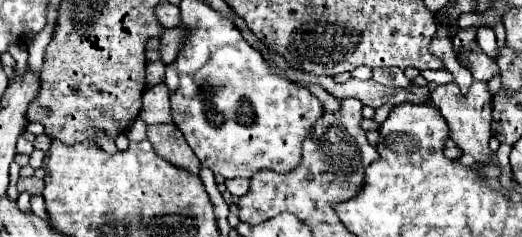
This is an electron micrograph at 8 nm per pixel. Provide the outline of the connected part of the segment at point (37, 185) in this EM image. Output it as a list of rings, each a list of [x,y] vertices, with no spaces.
[[[20,178],[18,180],[18,192],[24,192],[28,190],[32,196],[34,194],[42,194],[42,188],[44,188],[44,182],[40,178]]]

